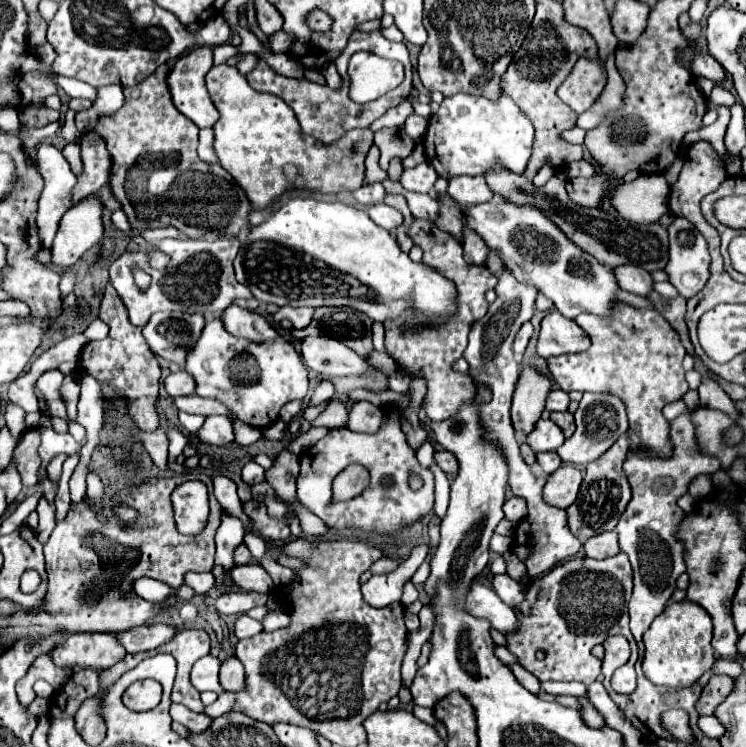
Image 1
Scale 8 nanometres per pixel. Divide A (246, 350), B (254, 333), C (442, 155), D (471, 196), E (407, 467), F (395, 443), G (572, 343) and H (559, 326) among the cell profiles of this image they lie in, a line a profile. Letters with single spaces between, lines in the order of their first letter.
A
B
C
D
E F
G H

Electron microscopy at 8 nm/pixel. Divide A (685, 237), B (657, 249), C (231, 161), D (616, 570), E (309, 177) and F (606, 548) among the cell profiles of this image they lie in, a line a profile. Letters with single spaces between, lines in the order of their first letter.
A
B
C E
D
F

